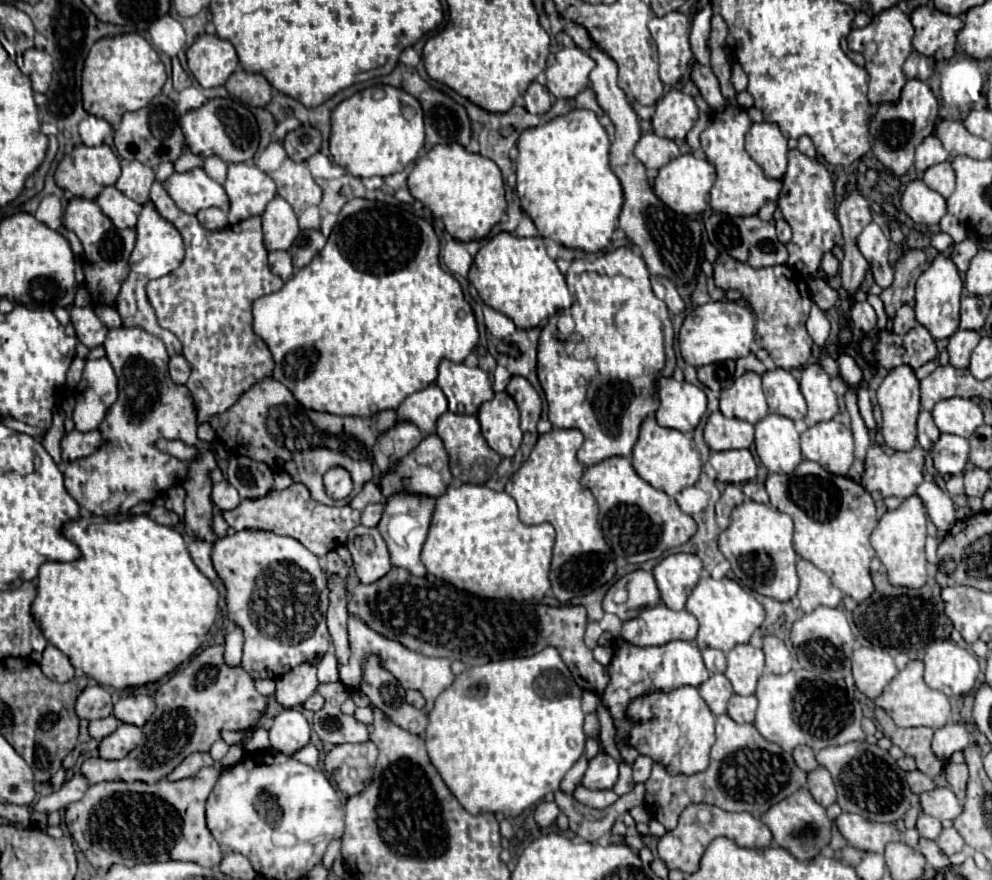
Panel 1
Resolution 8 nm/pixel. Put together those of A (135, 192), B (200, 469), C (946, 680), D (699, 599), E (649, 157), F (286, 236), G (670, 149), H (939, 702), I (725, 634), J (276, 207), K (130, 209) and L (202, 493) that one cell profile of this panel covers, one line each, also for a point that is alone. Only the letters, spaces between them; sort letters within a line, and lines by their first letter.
A
B L
C
D I
E G
F J
H
K

